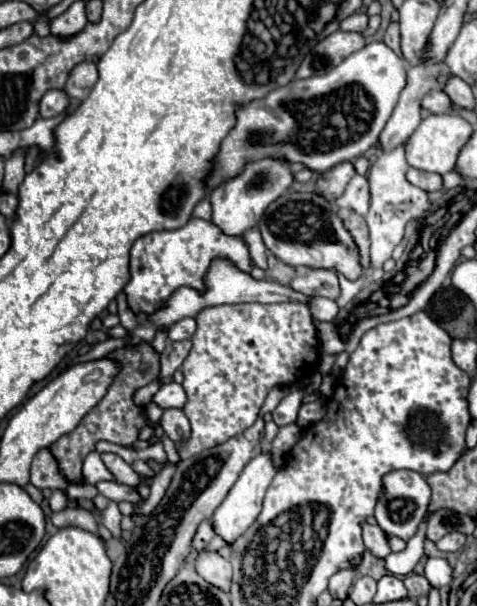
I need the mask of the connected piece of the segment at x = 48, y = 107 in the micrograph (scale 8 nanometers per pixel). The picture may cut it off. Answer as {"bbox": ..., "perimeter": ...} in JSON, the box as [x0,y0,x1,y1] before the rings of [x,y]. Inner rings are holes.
{"bbox":[39,91,69,117],"perimeter":[[[49,91],[39,103],[41,117],[55,117],[63,113],[67,105],[69,105],[69,97],[65,95],[65,91]]]}

